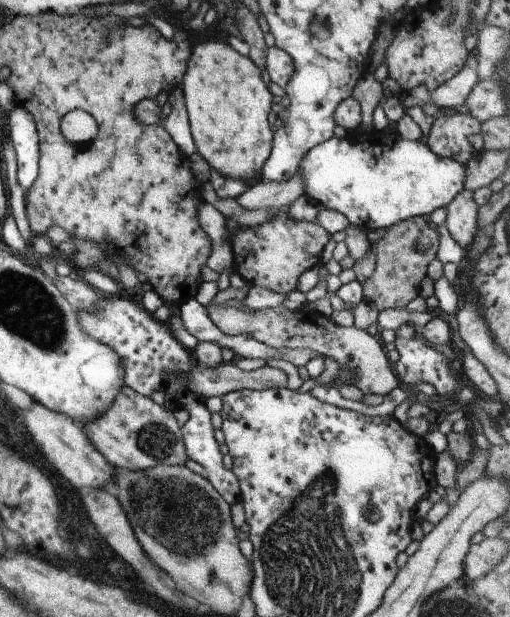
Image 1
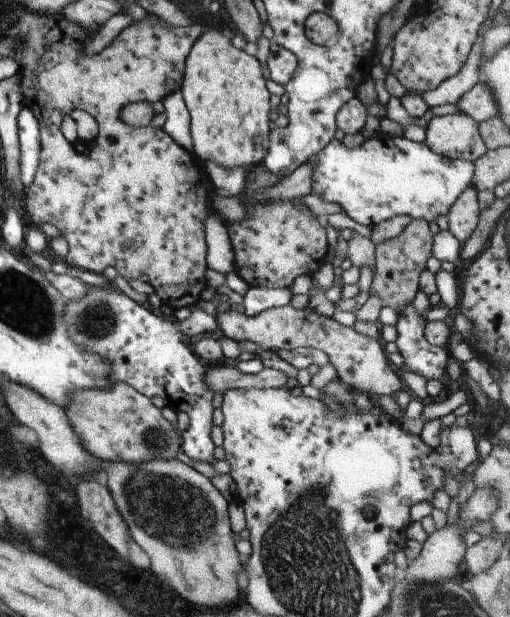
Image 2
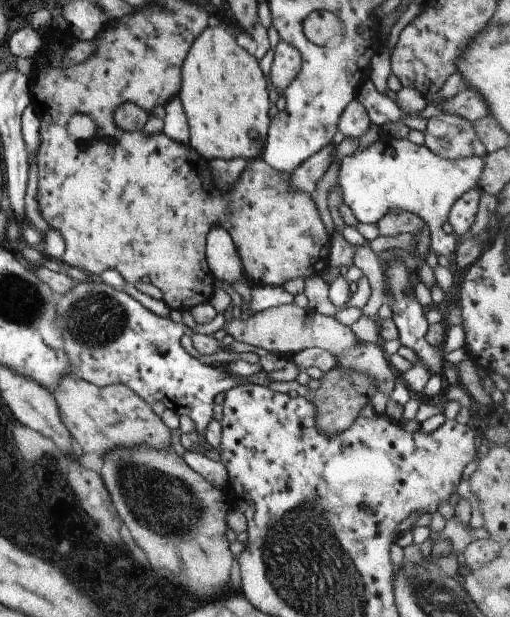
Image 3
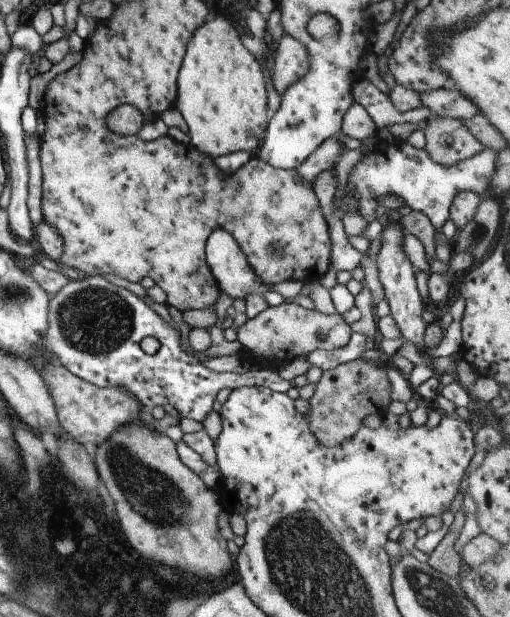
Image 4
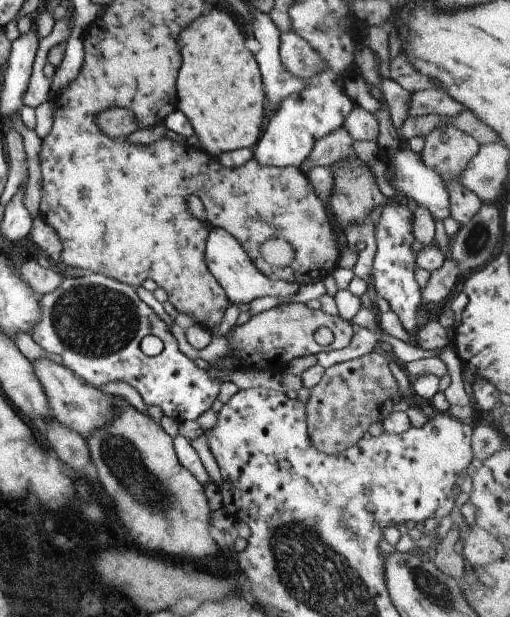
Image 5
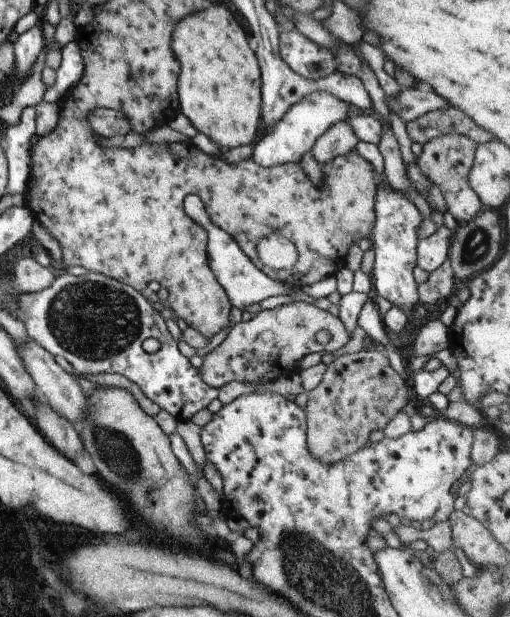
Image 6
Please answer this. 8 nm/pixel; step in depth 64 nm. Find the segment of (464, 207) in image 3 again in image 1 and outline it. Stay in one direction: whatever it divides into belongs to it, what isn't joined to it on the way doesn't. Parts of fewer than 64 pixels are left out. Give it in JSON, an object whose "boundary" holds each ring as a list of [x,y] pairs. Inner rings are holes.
{"boundary":[[[463,188],[446,209],[443,231],[450,234],[460,244],[460,248],[467,251],[478,227],[478,206],[474,200],[474,192]]]}

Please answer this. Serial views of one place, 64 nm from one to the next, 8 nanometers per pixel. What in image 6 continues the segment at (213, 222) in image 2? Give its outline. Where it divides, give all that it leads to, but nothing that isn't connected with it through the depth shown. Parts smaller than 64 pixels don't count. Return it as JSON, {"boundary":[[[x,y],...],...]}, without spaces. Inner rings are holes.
{"boundary":[[[187,195],[184,199],[184,210],[188,217],[198,224],[202,225],[207,232],[207,256],[213,274],[216,280],[222,285],[226,291],[231,305],[234,308],[243,310],[252,304],[258,304],[266,298],[272,296],[282,296],[289,294],[292,285],[284,284],[284,282],[276,282],[269,276],[266,276],[251,260],[242,252],[240,245],[224,230],[220,230],[218,226],[214,226],[202,199],[196,195]]]}

